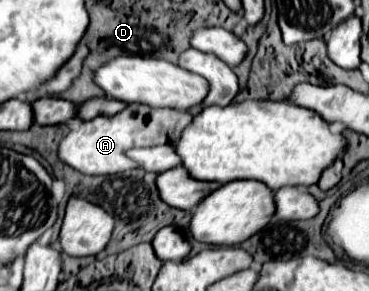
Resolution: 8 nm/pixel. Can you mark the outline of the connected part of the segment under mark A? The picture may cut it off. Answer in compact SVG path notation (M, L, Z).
M126 104L126 108L114 116L96 116L88 122L82 122L80 128L68 132L60 142L58 156L64 164L72 166L74 170L92 176L134 170L138 168L138 164L126 156L128 148L174 144L190 122L192 122L190 112L170 108L150 108L146 104Z

